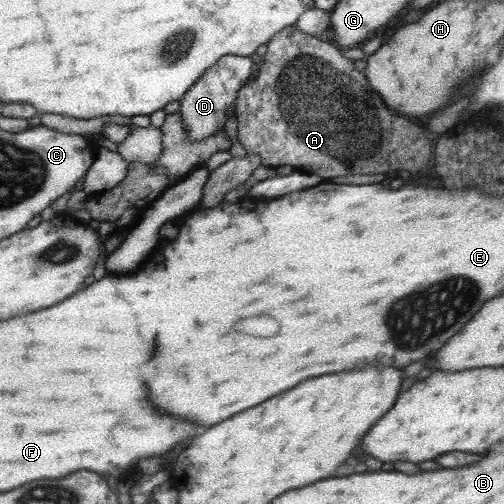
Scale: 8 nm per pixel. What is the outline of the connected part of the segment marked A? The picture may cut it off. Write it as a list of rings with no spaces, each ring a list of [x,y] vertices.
[[[287,27],[283,31],[279,31],[274,37],[267,42],[266,52],[263,54],[262,64],[255,80],[248,82],[239,89],[234,104],[234,114],[236,116],[237,140],[243,147],[247,155],[256,154],[262,158],[261,164],[268,167],[277,167],[289,164],[294,170],[308,172],[309,174],[317,174],[322,180],[337,178],[337,176],[345,176],[345,174],[381,174],[381,172],[389,172],[389,170],[411,170],[417,172],[421,168],[427,166],[427,162],[431,160],[431,142],[423,136],[423,130],[417,128],[415,124],[411,124],[409,120],[403,118],[395,118],[387,112],[387,108],[383,106],[383,102],[379,100],[376,92],[371,90],[365,75],[353,69],[352,61],[343,57],[340,50],[335,49],[331,44],[316,39],[315,36],[306,32],[299,31],[297,27]]]

